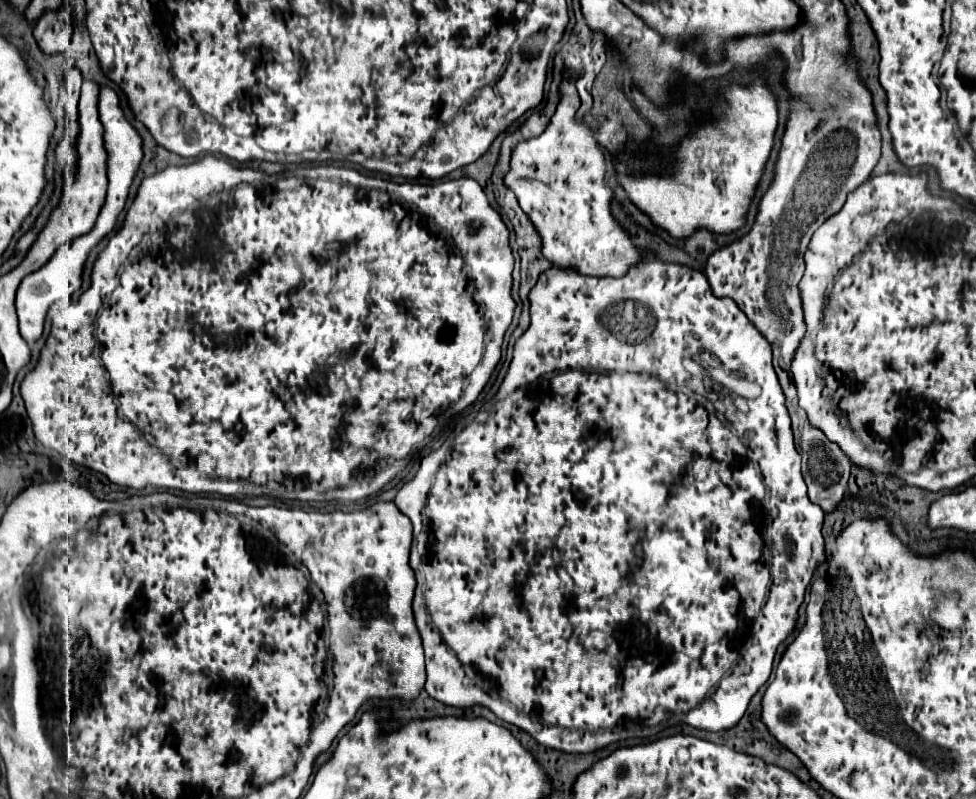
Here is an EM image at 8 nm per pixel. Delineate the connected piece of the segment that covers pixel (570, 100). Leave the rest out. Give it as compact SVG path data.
M564 71L564 81L560 85L562 99L548 129L540 137L514 147L506 185L514 191L520 207L536 225L546 259L560 267L576 267L584 275L620 277L628 267L650 255L640 255L628 233L610 213L612 191L604 183L604 149L594 143L588 127L576 119L580 101L574 83L568 79L576 79L578 75L576 71Z

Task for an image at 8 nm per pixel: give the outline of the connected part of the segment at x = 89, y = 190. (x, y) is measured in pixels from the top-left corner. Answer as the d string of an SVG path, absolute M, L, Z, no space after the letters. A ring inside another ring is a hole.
M84 81L82 85L80 103L78 103L80 135L78 135L78 145L76 145L76 153L78 153L76 171L64 169L64 191L62 191L60 205L50 213L50 219L44 225L44 229L54 235L54 245L70 243L78 235L84 235L86 231L90 231L96 223L96 217L106 197L106 185L108 185L106 181L108 177L104 171L106 155L104 155L104 143L102 143L102 127L96 115L96 91L98 89L100 87L92 81Z

